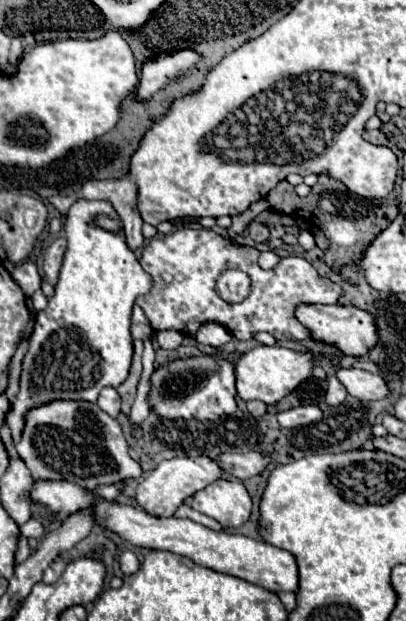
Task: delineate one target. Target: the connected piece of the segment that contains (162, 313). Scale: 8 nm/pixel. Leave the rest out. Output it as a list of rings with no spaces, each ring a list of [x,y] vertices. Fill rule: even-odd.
[[[184,228],[184,230],[178,230],[176,234],[170,234],[170,236],[166,234],[166,236],[160,236],[160,238],[152,238],[144,246],[144,252],[142,252],[142,268],[144,268],[144,272],[148,272],[152,276],[152,290],[144,296],[138,296],[136,304],[144,310],[146,318],[150,320],[150,326],[154,330],[174,328],[174,330],[180,330],[180,332],[192,336],[198,330],[200,324],[218,322],[218,324],[226,326],[238,340],[248,340],[248,338],[252,338],[254,332],[260,332],[260,330],[272,334],[276,340],[282,340],[282,342],[312,338],[310,330],[296,320],[296,308],[300,304],[336,304],[344,296],[342,286],[328,280],[328,278],[318,276],[316,270],[304,258],[298,258],[298,256],[282,258],[276,268],[262,270],[256,264],[258,254],[260,252],[250,248],[250,246],[242,246],[238,242],[232,242],[230,238],[224,238],[224,236],[220,236],[212,230],[204,230],[204,228],[200,228],[200,230]],[[230,268],[242,270],[252,278],[250,296],[242,304],[224,302],[216,292],[218,276],[224,270],[230,270]]]

